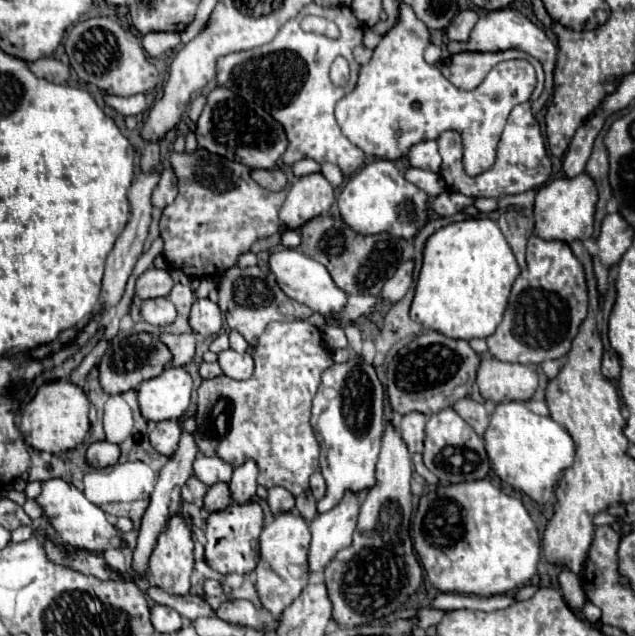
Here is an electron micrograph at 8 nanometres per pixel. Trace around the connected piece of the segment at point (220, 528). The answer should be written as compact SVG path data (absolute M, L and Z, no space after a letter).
M257 501L249 503L231 503L227 509L219 513L209 513L207 517L207 529L205 529L205 561L211 569L215 569L221 575L227 573L251 573L255 571L255 565L259 563L259 535L263 529L263 509Z

